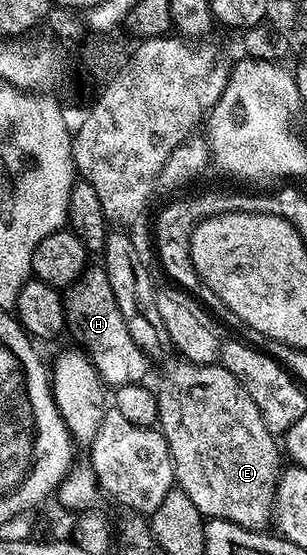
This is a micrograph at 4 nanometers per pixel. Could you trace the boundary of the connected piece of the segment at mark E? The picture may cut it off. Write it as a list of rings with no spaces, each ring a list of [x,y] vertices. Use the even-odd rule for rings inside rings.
[[[179,363],[169,370],[156,397],[160,411],[158,428],[170,446],[176,484],[208,520],[229,520],[251,532],[264,532],[267,524],[271,525],[274,520],[276,486],[282,471],[282,448],[276,445],[279,444],[277,437],[266,430],[266,422],[262,422],[254,398],[246,394],[242,382],[238,382],[230,370],[221,368],[219,363]]]

